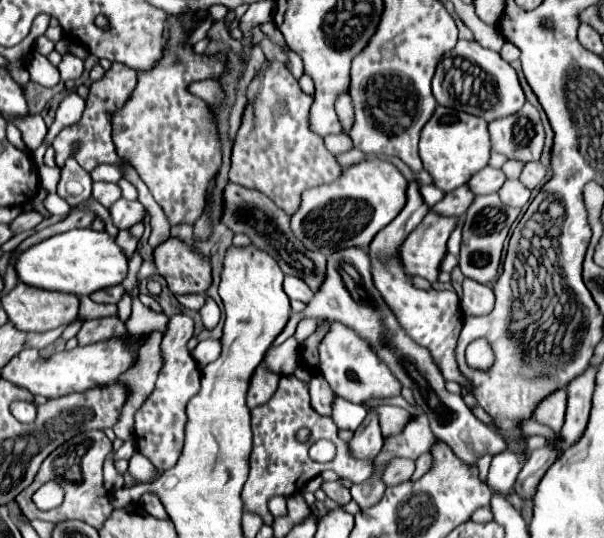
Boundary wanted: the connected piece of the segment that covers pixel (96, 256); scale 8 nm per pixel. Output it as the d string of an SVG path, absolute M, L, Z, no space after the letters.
M82 228L52 236L28 248L18 256L16 272L18 278L28 286L88 296L96 290L120 284L128 274L128 258L108 232Z

